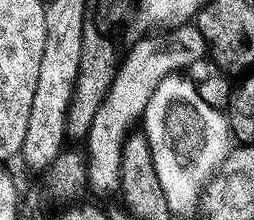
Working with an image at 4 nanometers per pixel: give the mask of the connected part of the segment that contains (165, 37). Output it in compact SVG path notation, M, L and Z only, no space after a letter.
M187 24L176 27L172 32L153 32L141 37L143 38L139 39L128 53L127 51L124 53L115 71L114 82L105 100L97 108L97 113L93 116L93 124L90 125L85 139L87 185L92 195L95 193L105 196L118 193L123 144L134 127L132 125L140 121L161 80L185 70L185 67L202 57L205 58L208 51L203 34Z

